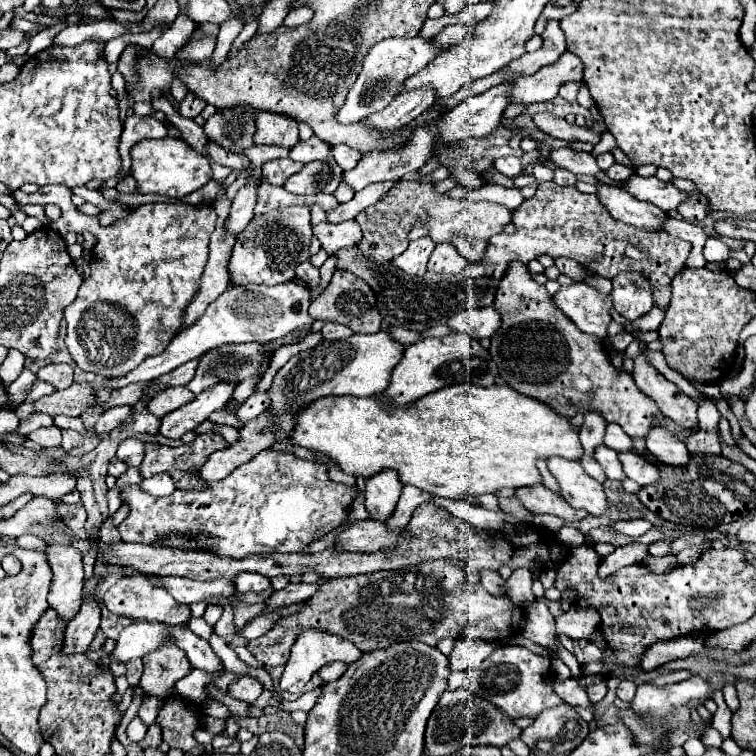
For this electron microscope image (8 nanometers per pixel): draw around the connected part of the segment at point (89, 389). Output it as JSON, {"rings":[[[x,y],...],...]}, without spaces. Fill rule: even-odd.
{"rings":[[[83,381],[83,383],[73,383],[65,391],[55,391],[49,397],[41,397],[35,403],[21,403],[15,413],[19,419],[29,417],[33,411],[41,411],[47,415],[63,413],[69,417],[81,417],[85,409],[91,409],[97,405],[97,389]]]}

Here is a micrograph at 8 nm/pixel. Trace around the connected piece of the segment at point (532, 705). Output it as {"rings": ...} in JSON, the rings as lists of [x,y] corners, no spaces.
{"rings":[[[505,645],[495,649],[479,669],[467,671],[465,689],[487,699],[495,707],[499,707],[507,717],[537,717],[543,709],[563,705],[565,701],[553,691],[553,677],[549,673],[551,659],[531,653],[519,645]]]}

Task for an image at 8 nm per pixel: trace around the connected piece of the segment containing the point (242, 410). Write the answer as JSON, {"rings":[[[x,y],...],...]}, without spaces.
{"rings":[[[267,391],[259,392],[248,397],[242,406],[237,410],[238,417],[243,423],[257,417],[269,407],[269,395]]]}

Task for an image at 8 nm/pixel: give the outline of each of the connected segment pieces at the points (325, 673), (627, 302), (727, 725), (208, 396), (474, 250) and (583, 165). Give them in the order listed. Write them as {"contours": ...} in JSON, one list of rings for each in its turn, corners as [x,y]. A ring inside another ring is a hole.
{"contours":[[[[335,661],[335,663],[329,663],[329,665],[321,667],[321,669],[317,671],[317,675],[327,683],[327,681],[335,681],[335,679],[339,679],[339,677],[345,673],[345,669],[347,669],[345,663]]],[[[621,271],[613,279],[611,297],[615,299],[615,311],[625,319],[639,319],[653,307],[653,287],[643,273]]],[[[721,690],[716,691],[712,699],[718,708],[717,711],[715,711],[715,715],[713,715],[713,723],[711,723],[711,725],[713,725],[723,737],[729,737],[729,733],[731,733],[731,709],[727,707]]],[[[217,383],[211,389],[205,389],[195,397],[195,401],[171,411],[161,419],[159,433],[167,439],[181,439],[183,433],[201,425],[213,411],[223,409],[235,387],[231,383]]],[[[455,239],[455,243],[453,243],[457,249],[459,249],[459,253],[471,263],[479,263],[479,261],[483,261],[483,257],[485,257],[485,251],[487,251],[487,241],[485,239]]],[[[555,149],[551,153],[551,161],[563,169],[569,169],[575,175],[593,175],[601,173],[595,157],[585,151],[571,151],[571,149]]]]}

